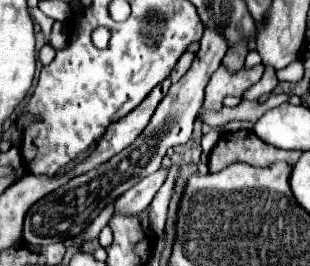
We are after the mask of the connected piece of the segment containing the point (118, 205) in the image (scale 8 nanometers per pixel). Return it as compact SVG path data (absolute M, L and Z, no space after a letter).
M159 168L157 172L153 172L151 176L147 176L147 178L143 178L135 188L131 188L131 190L127 190L123 196L119 196L119 200L115 202L115 212L133 212L133 214L139 214L139 212L143 212L149 204L151 204L151 200L153 200L153 196L157 194L157 190L161 188L161 184L165 182L165 178L167 178L167 168Z

